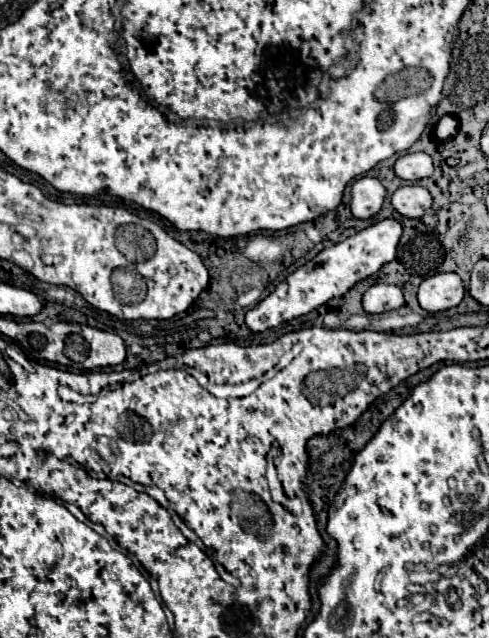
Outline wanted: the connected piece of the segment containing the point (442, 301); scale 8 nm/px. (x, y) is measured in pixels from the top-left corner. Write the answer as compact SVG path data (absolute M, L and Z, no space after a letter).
M436 273L418 287L418 303L424 311L436 313L456 307L464 297L462 279L456 273Z

